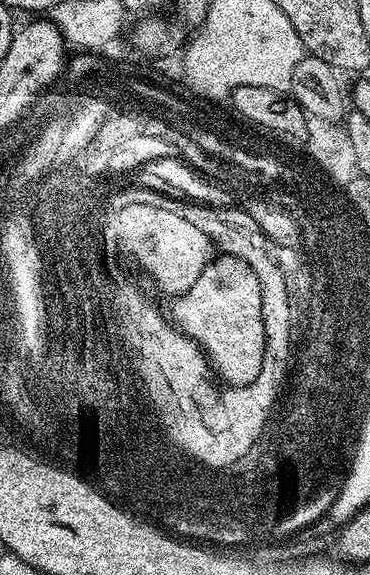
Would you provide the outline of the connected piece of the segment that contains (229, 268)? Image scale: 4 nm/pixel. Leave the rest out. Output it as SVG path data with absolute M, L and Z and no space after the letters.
M218 253L203 268L197 286L197 302L193 302L193 310L171 310L171 318L179 327L180 333L188 336L198 347L205 349L207 357L213 361L212 369L217 369L216 377L222 383L242 388L249 386L259 376L264 354L264 318L261 315L263 297L261 295L261 279L258 273L248 266L244 257L235 254Z

